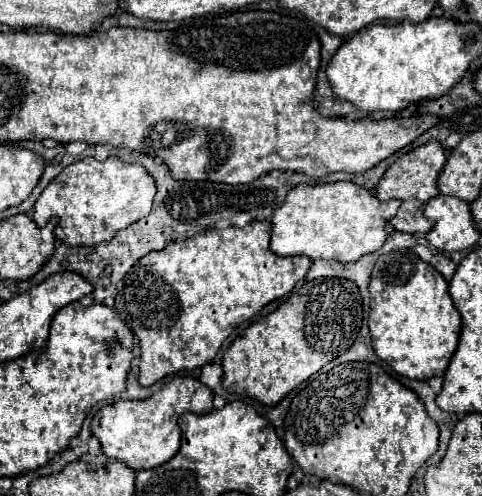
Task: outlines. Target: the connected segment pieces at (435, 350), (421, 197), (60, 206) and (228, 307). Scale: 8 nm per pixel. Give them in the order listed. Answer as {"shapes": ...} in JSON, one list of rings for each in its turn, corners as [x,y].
{"shapes":[[[[394,250],[378,258],[370,284],[368,328],[372,348],[396,374],[410,380],[444,376],[458,346],[462,318],[448,294],[448,282],[412,250]]],[[[430,140],[428,144],[422,144],[406,154],[402,154],[382,176],[380,184],[376,186],[376,198],[378,200],[400,200],[400,208],[396,212],[394,218],[390,218],[390,226],[398,232],[410,232],[410,234],[426,234],[434,224],[432,220],[424,218],[422,210],[426,206],[428,200],[432,200],[434,196],[438,196],[438,186],[436,186],[436,178],[440,174],[440,170],[444,168],[446,156],[444,156],[444,148],[440,146],[440,142]]],[[[110,156],[104,162],[84,158],[66,166],[44,188],[34,206],[34,222],[44,226],[56,216],[58,224],[54,234],[64,244],[100,244],[102,240],[112,240],[118,230],[144,218],[152,210],[154,194],[154,178],[142,164],[128,164],[116,156]]],[[[254,220],[244,228],[224,228],[200,232],[188,240],[172,242],[162,252],[150,252],[124,276],[118,286],[116,310],[132,328],[140,344],[140,384],[152,386],[168,374],[194,370],[210,364],[228,334],[242,322],[258,314],[274,298],[286,296],[296,280],[304,278],[310,260],[306,256],[282,258],[270,250],[270,220]]]]}

